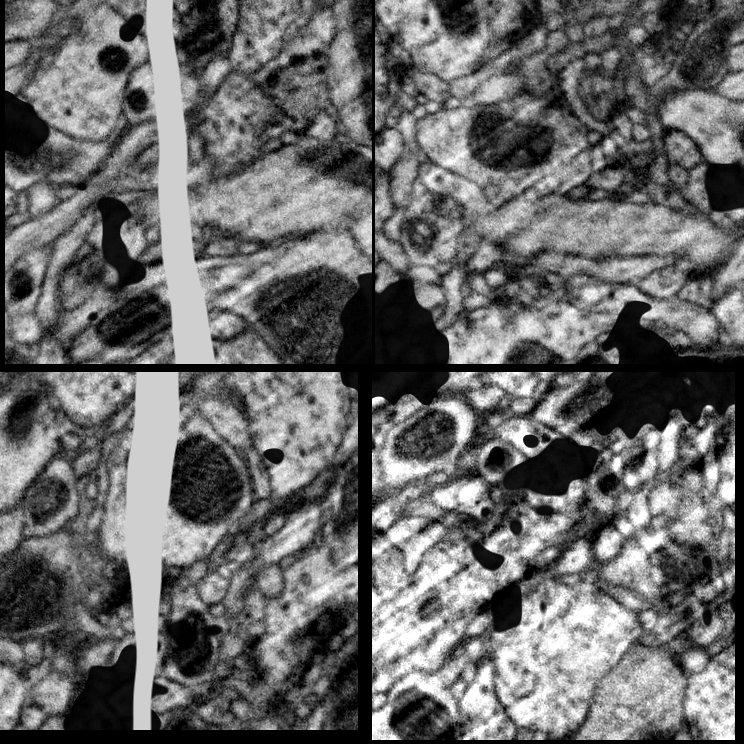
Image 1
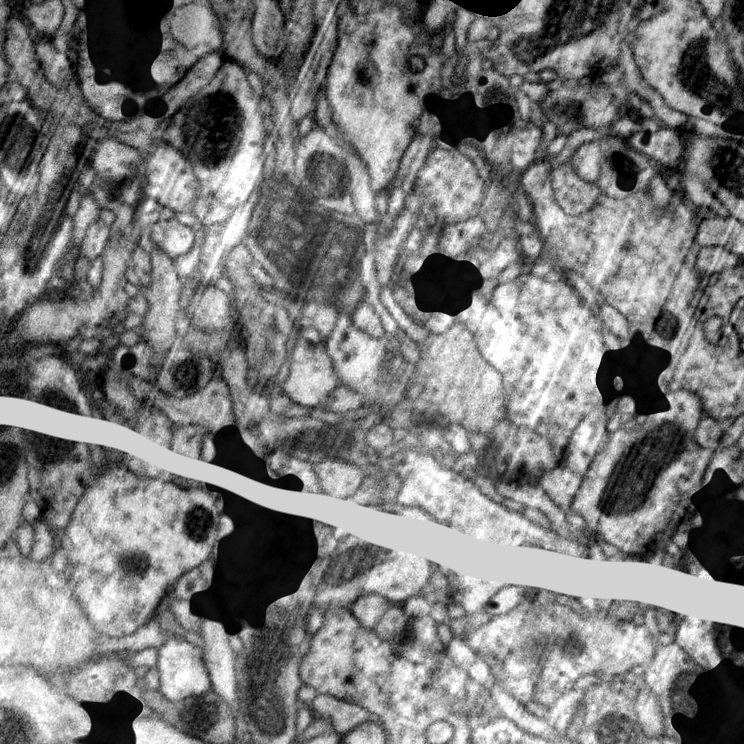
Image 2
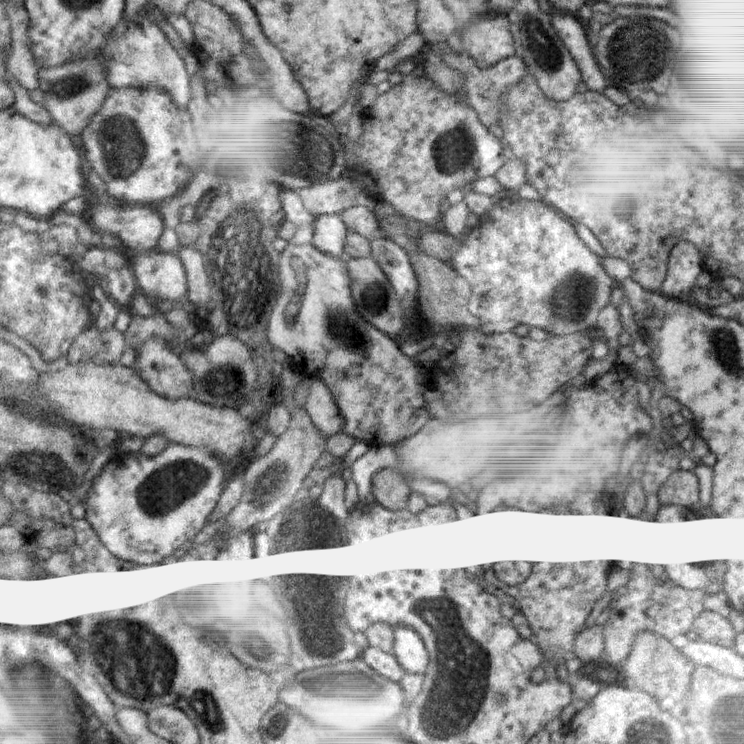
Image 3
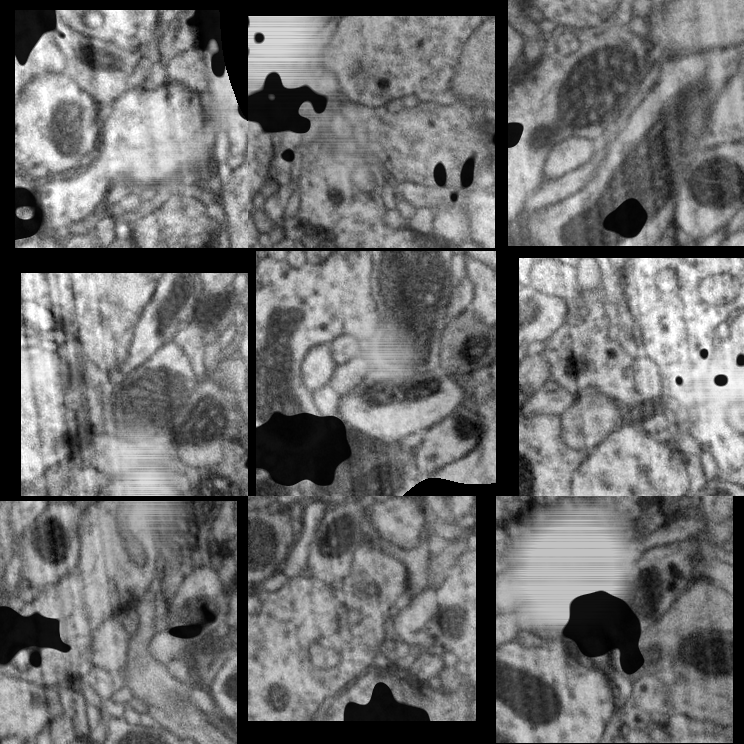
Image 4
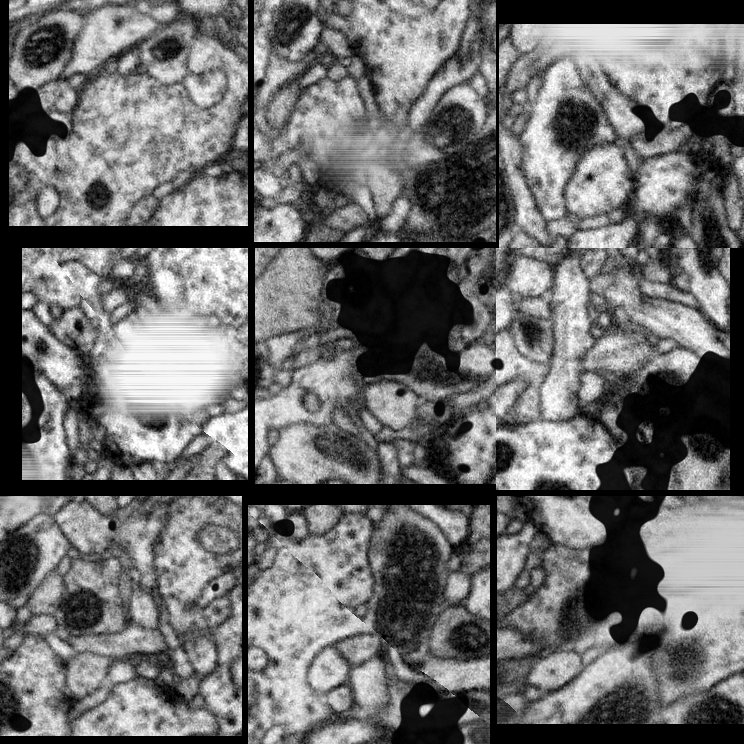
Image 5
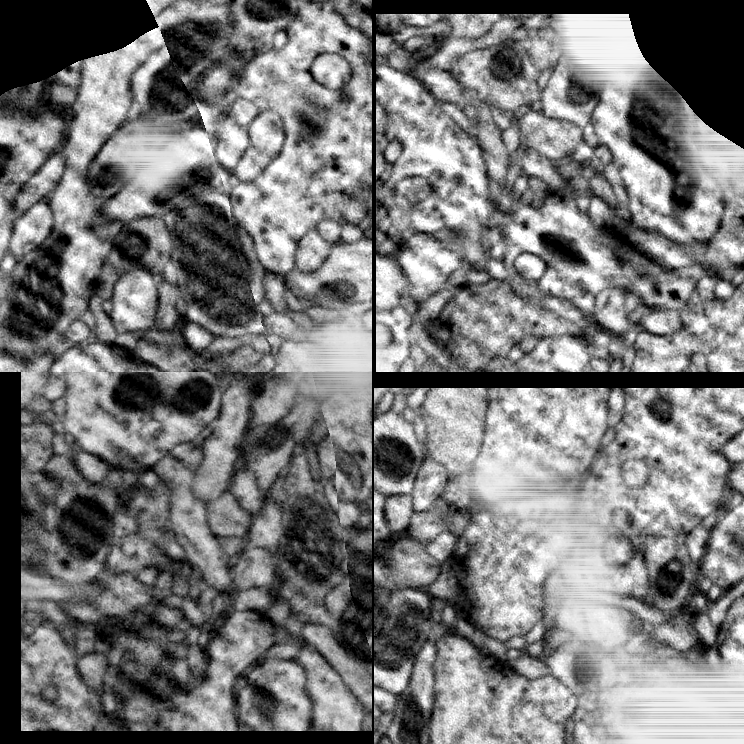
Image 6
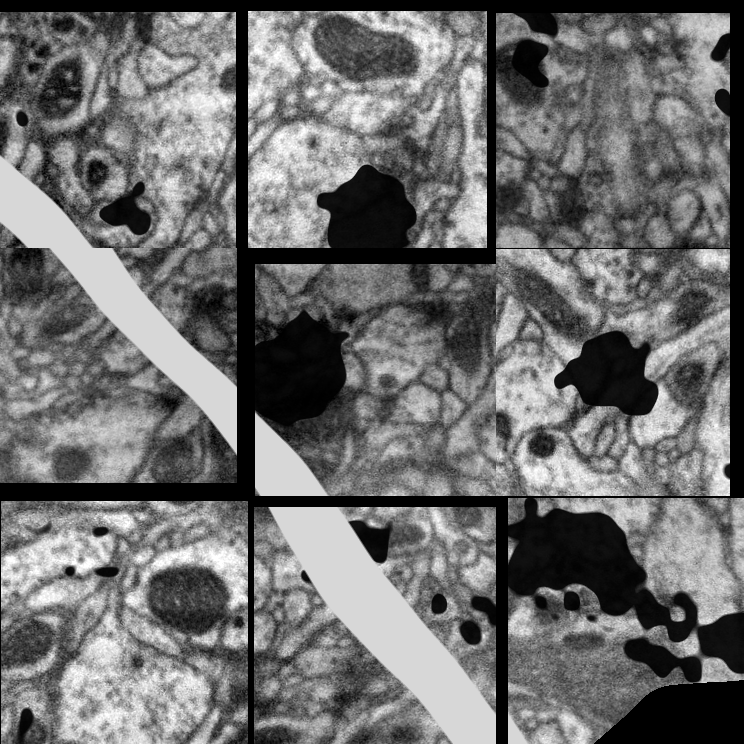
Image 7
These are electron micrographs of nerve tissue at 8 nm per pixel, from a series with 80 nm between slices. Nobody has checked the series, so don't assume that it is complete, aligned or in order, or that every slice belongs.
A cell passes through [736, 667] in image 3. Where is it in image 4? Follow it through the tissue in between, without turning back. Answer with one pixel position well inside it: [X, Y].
[543, 401]

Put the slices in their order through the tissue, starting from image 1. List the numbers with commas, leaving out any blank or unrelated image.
1, 7, 2, 5, 6, 4, 3

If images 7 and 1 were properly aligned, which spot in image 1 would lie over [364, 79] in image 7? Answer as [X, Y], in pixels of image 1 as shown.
[455, 733]

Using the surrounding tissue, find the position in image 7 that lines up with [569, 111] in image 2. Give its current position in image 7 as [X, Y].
[27, 261]

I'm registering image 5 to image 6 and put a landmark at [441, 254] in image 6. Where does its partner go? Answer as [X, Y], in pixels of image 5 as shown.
[235, 439]

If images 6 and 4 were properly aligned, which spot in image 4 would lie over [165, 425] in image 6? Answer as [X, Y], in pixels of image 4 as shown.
[521, 662]

